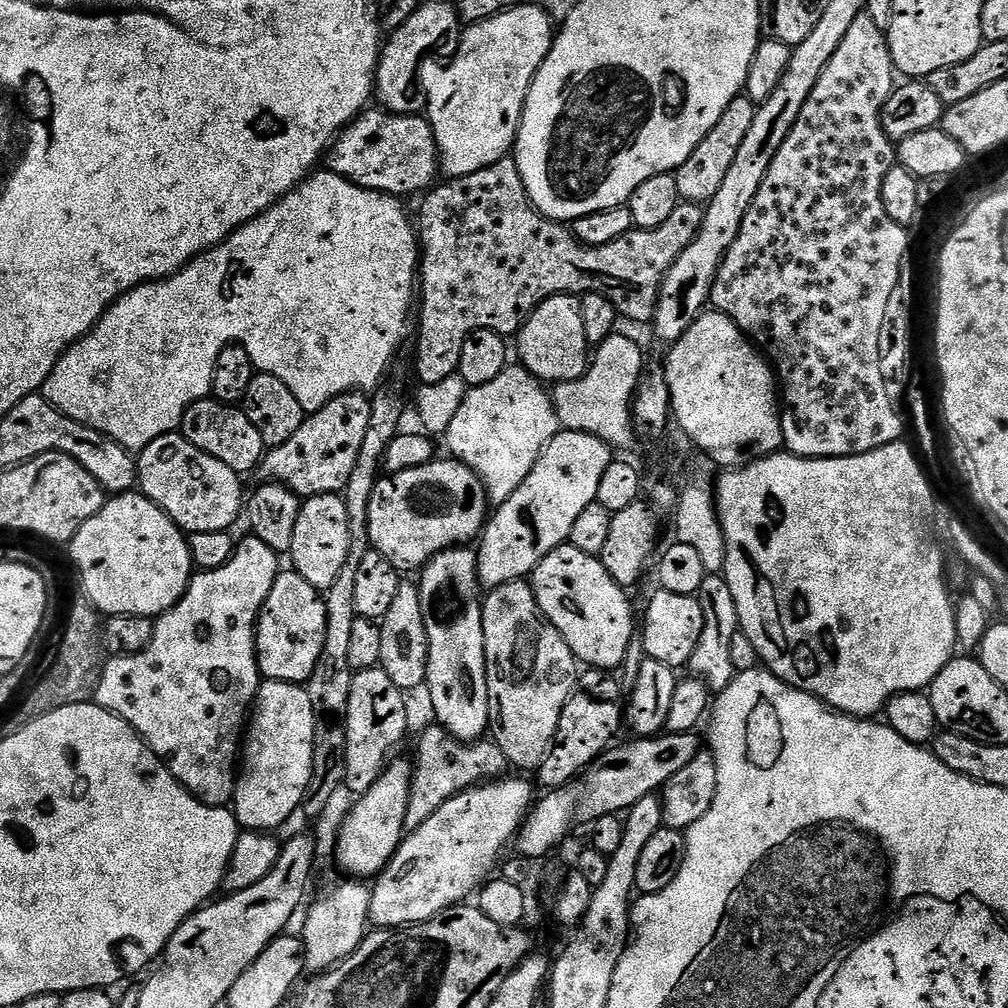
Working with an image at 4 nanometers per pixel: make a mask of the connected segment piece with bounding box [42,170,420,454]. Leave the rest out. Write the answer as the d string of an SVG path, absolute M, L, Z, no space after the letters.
M327 170L320 171L303 180L293 192L287 192L274 207L266 209L261 216L227 236L222 244L214 246L201 256L195 256L185 268L178 269L165 280L139 284L137 288L130 290L124 296L119 296L113 304L109 304L103 318L96 323L96 327L61 356L50 378L43 386L42 395L62 414L74 418L74 422L82 422L98 430L103 436L109 436L129 452L139 454L146 446L150 446L150 442L154 442L154 438L162 438L166 434L177 431L184 417L184 411L194 402L209 399L218 354L222 354L222 350L228 344L242 345L246 354L250 354L252 365L257 372L282 378L282 382L290 386L294 398L302 402L302 410L306 414L322 410L326 402L338 398L344 392L379 388L385 379L384 371L387 370L392 355L399 350L400 343L408 332L408 315L411 312L413 315L414 312L420 262L418 232L413 221L412 224L408 221L408 216L400 205L403 203L397 197L359 188L338 174Z

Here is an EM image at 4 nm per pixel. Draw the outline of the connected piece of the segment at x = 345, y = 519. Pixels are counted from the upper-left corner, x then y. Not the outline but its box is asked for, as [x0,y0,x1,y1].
[290,495,350,590]

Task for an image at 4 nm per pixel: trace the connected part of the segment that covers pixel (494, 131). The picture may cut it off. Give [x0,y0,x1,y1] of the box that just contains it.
[420,2,553,180]

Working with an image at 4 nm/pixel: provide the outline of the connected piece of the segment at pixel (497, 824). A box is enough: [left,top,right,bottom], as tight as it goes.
[368,776,534,930]

